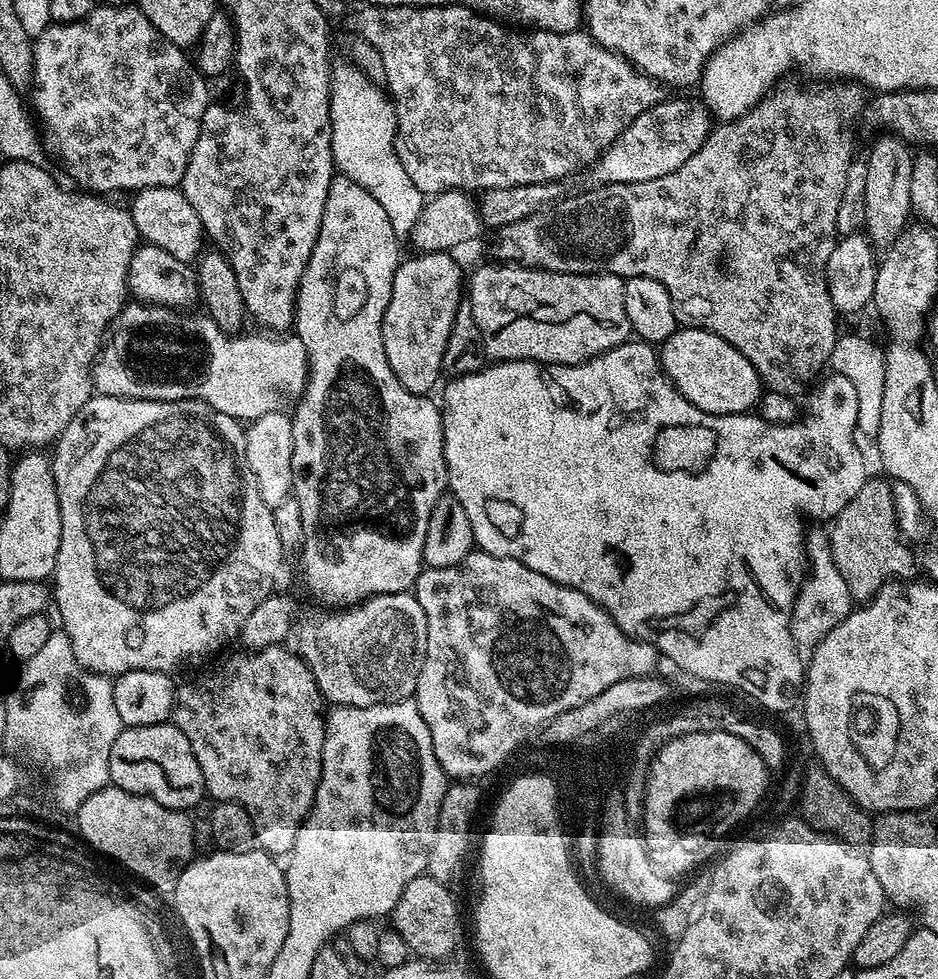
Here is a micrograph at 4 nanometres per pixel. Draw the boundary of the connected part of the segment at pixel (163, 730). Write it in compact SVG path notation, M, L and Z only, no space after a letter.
M172 722L121 730L110 750L108 778L119 791L148 796L167 808L192 810L206 796L198 758L194 758L186 734L182 734Z

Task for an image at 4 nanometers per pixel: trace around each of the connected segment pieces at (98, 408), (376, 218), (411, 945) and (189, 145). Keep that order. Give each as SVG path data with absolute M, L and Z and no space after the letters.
M99 394L88 399L86 406L78 410L74 422L66 426L54 445L56 453L50 456L62 514L62 542L58 546L58 562L50 580L54 585L54 608L56 604L64 623L61 624L62 631L70 638L70 646L74 646L74 658L78 658L84 668L109 678L134 670L175 673L175 668L191 660L200 660L218 651L223 644L235 641L246 618L250 618L250 610L273 595L275 588L272 587L276 584L286 549L282 546L282 538L278 538L273 509L262 502L262 494L258 494L254 474L250 474L250 466L244 457L244 429L241 421L219 413L201 400L131 400Z
M333 175L326 194L320 233L296 292L294 334L300 339L308 355L308 384L304 387L299 404L291 413L294 432L292 491L300 511L300 576L304 579L309 594L314 599L328 604L324 606L332 610L343 610L359 604L361 600L369 600L372 596L406 592L415 585L418 574L425 567L422 546L426 542L426 526L432 507L446 492L448 468L444 465L444 421L441 409L437 401L435 404L434 401L428 400L432 398L427 395L406 390L406 386L398 382L394 370L390 370L386 346L382 342L382 322L386 306L390 302L394 274L397 266L402 263L400 244L401 241L394 234L394 226L390 226L390 218L386 218L386 210L382 210L382 206L374 202L372 195L362 190L362 186L358 186L358 182L354 182L349 176Z
M425 874L414 878L406 890L402 890L402 898L390 914L391 927L406 942L409 953L423 961L440 962L456 948L456 927L460 924L460 916L456 913L456 900L452 897L451 887L442 881L436 881Z
M104 2L86 18L75 20L69 24L55 22L49 24L48 29L41 36L35 37L32 50L33 70L30 89L32 104L30 100L30 108L42 129L42 140L47 151L51 155L53 152L64 163L64 168L74 183L81 184L84 187L81 189L92 194L112 194L108 192L120 191L135 194L142 188L175 188L179 185L181 178L186 174L186 162L194 150L194 142L198 142L200 119L210 103L210 97L208 97L209 81L197 71L185 49L179 48L177 44L167 40L156 29L154 22L150 22L150 18L146 18L146 14L131 3L123 2L120 5L110 5Z

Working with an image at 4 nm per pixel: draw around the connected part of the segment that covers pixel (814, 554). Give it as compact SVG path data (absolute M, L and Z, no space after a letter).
M816 526L813 532L811 529L804 541L804 551L808 553L808 571L796 590L796 601L790 618L790 634L796 645L804 650L815 648L818 642L822 642L822 638L826 638L826 634L830 634L830 630L834 630L834 626L838 626L838 622L842 622L842 618L854 611L850 590L846 590L846 582L834 566L828 532L820 528L823 527Z

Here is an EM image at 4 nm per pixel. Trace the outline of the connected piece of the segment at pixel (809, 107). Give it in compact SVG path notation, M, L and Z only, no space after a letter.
M855 82L804 83L808 84L785 83L783 86L777 86L744 116L740 116L737 120L717 123L706 138L706 142L702 142L700 149L690 154L690 158L686 158L686 162L682 162L678 170L662 174L662 178L650 178L650 182L592 186L587 189L589 192L580 192L577 196L565 195L555 204L549 204L547 208L540 208L518 222L510 222L495 233L496 241L492 244L492 252L496 256L493 257L500 262L543 268L545 272L565 272L583 276L605 272L611 276L625 278L629 276L654 278L654 282L662 282L662 286L666 286L670 298L676 303L679 323L690 328L704 328L707 332L718 334L718 338L730 342L730 346L734 346L734 350L741 352L750 362L750 366L754 366L754 370L760 376L761 385L767 391L786 394L793 398L799 397L799 392L807 393L810 385L825 371L823 368L826 368L831 361L832 351L838 339L838 331L836 332L838 313L830 302L824 267L826 262L830 262L830 250L834 250L838 239L836 233L838 206L844 193L846 170L854 159L852 132L844 128L844 123L847 120L861 119L866 107L866 92Z

